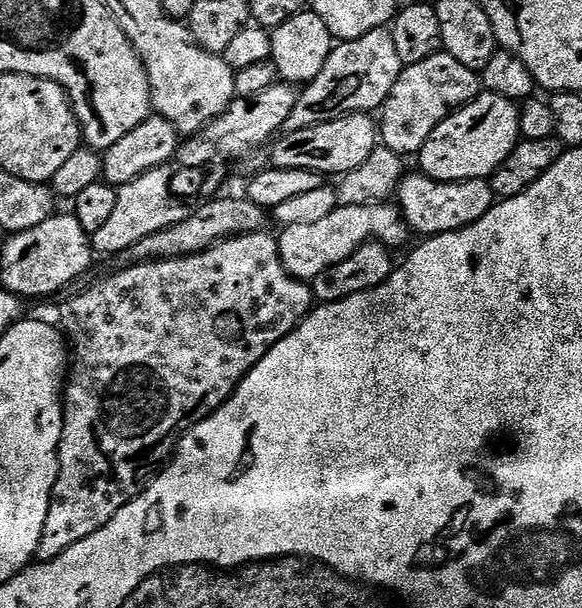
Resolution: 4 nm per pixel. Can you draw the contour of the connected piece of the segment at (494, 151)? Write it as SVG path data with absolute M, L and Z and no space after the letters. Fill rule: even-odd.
M482 92L466 106L447 116L447 120L443 120L443 124L427 136L427 144L423 144L419 155L419 170L437 182L462 182L472 178L488 180L499 164L511 156L520 138L518 103L498 94Z

